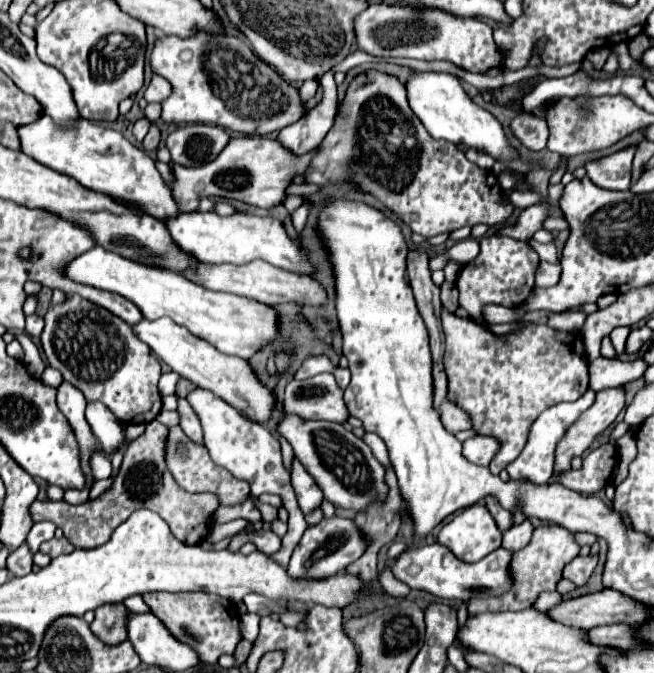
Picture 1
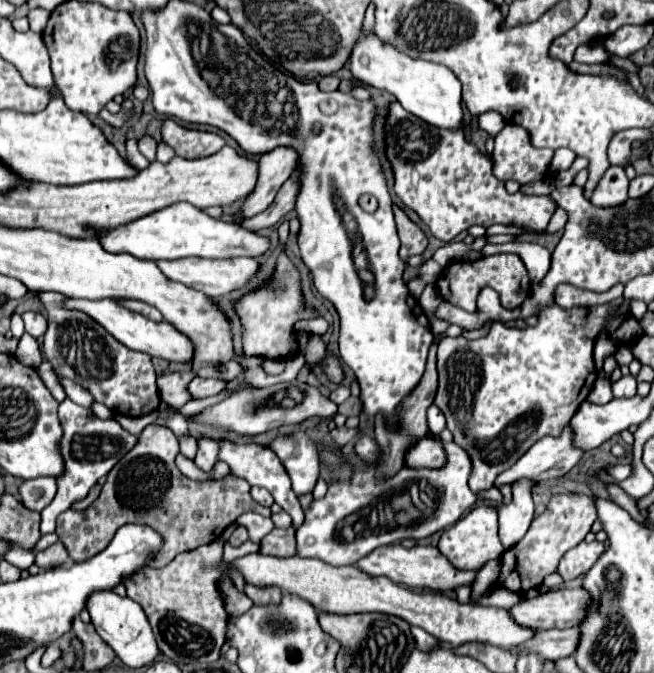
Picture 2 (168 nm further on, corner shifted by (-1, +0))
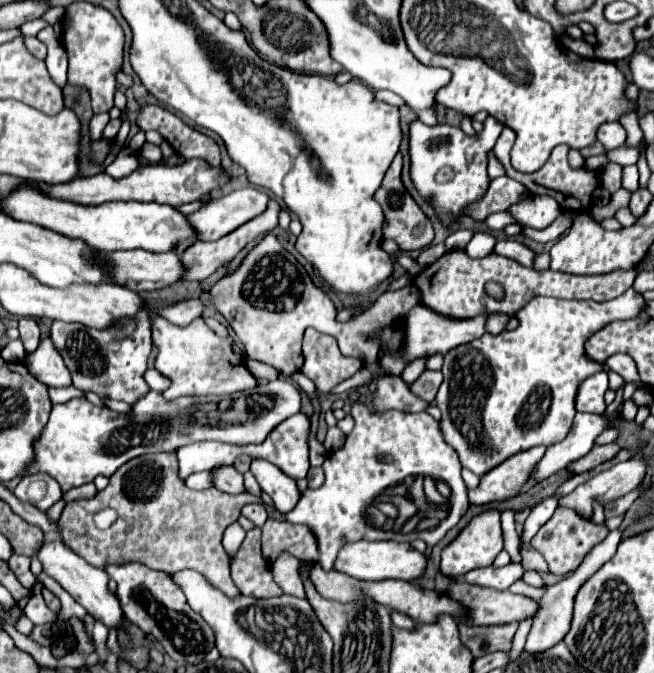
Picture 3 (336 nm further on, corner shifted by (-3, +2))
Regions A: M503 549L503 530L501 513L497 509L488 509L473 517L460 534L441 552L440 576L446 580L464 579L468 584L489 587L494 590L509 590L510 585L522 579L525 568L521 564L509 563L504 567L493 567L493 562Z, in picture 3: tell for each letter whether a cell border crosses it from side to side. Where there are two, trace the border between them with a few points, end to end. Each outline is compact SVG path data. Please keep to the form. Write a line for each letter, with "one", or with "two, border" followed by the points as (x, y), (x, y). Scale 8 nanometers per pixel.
A: two, border (491, 566), (471, 569), (463, 578)

